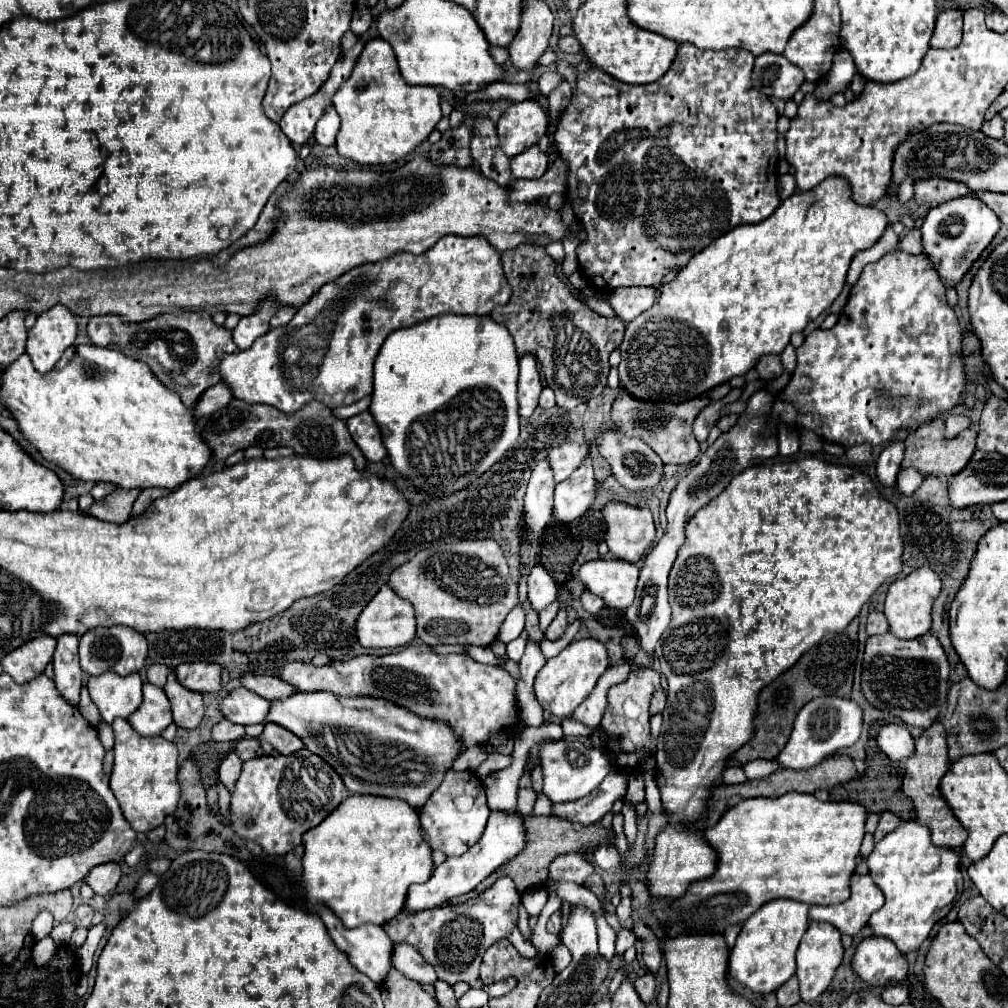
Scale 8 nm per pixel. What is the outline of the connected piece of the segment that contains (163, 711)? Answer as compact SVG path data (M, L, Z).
M151 683L143 685L143 703L141 707L129 715L129 725L143 737L161 735L161 731L173 723L169 699L163 689L153 687Z

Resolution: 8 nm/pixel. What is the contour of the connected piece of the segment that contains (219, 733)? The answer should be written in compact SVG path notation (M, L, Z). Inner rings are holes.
M221 719L217 725L213 725L211 739L213 741L239 741L245 737L245 727L235 725L229 719Z

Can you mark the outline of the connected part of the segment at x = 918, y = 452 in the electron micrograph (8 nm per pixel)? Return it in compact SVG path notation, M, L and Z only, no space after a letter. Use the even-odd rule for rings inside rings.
M941 417L933 419L933 423L927 423L925 427L919 427L905 439L905 457L901 461L901 467L913 467L923 475L935 475L935 477L951 477L957 471L965 467L965 463L971 459L975 451L975 431L967 429L959 433L953 439L945 437L945 421Z

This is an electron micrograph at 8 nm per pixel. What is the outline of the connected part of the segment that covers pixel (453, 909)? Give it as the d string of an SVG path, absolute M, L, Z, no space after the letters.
M501 877L487 891L479 893L467 903L445 905L433 911L421 911L421 915L409 915L409 917L399 915L389 923L385 923L383 929L393 943L413 945L423 955L423 959L435 967L437 977L441 981L449 985L465 981L473 989L487 991L489 997L503 997L517 985L517 979L509 977L503 983L483 985L479 979L479 965L485 951L499 939L509 939L515 945L515 949L527 959L533 959L537 955L533 945L525 941L523 935L519 933L517 917L519 917L519 893L515 889L513 879Z

